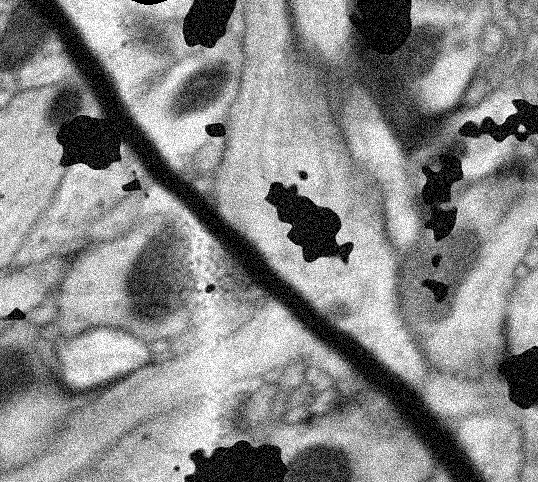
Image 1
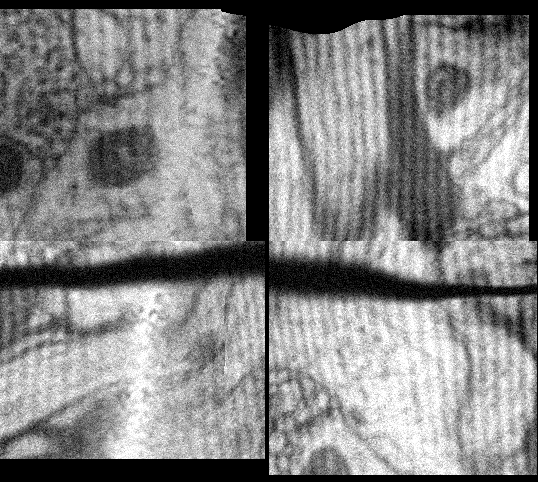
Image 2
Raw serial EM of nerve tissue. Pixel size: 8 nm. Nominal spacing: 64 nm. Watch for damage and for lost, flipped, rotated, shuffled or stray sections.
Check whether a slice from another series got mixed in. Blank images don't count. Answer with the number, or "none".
none

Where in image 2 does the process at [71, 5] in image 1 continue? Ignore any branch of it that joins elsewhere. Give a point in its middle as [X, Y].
[97, 38]

